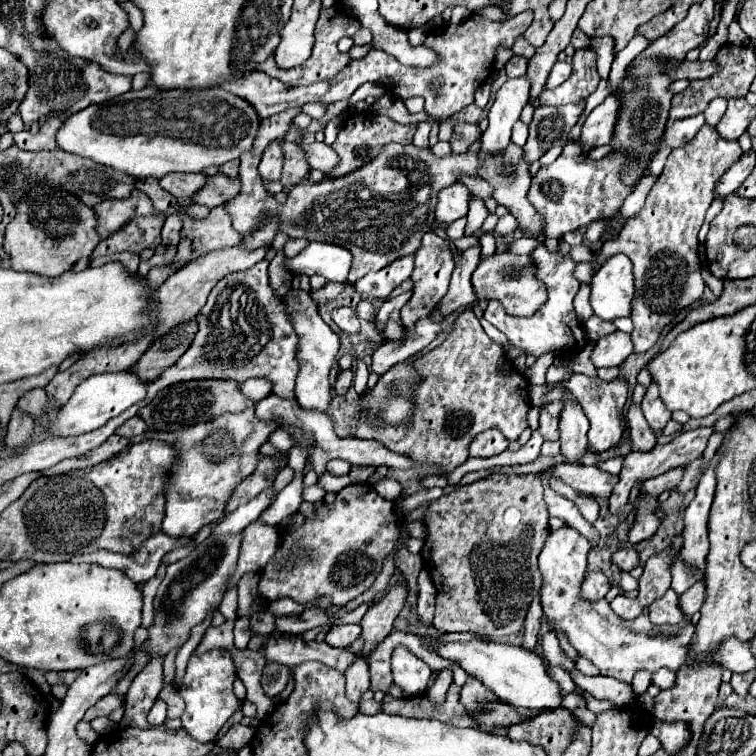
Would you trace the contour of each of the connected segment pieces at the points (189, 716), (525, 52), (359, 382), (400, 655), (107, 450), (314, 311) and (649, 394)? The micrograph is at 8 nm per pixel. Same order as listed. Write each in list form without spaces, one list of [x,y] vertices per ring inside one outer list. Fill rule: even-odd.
[[[210,650],[210,652],[197,657],[191,656],[188,661],[188,672],[184,674],[182,688],[178,688],[180,696],[186,702],[186,710],[182,714],[184,730],[196,738],[198,742],[212,742],[218,730],[226,724],[226,720],[242,710],[242,700],[236,698],[232,692],[232,682],[236,680],[236,666],[228,650]]]
[[[518,36],[514,46],[512,46],[512,52],[518,54],[518,56],[524,56],[524,58],[532,58],[534,56],[534,46],[524,36]]]
[[[356,359],[355,366],[354,390],[356,390],[356,394],[362,394],[366,390],[366,382],[368,382],[370,372],[366,363],[361,359]]]
[[[396,646],[392,652],[392,674],[394,682],[406,692],[406,696],[420,696],[426,692],[426,682],[432,670],[406,646]]]
[[[112,434],[102,446],[98,446],[96,450],[88,452],[88,454],[82,454],[80,458],[68,458],[64,462],[58,462],[56,466],[40,472],[40,476],[52,476],[52,474],[60,474],[60,472],[68,472],[68,470],[76,470],[76,468],[88,468],[88,466],[94,466],[102,460],[108,460],[112,456],[116,456],[120,450],[124,450],[126,446],[130,444],[128,438],[122,438],[118,434]]]
[[[290,290],[284,296],[284,304],[286,304],[286,314],[288,314],[288,318],[292,318],[292,326],[300,338],[300,342],[296,346],[296,360],[300,362],[300,370],[296,376],[296,402],[302,408],[326,412],[330,406],[330,400],[332,400],[328,372],[334,366],[336,356],[338,356],[338,348],[340,348],[338,334],[320,318],[318,306],[310,298],[308,292]]]
[[[654,382],[646,390],[646,396],[642,400],[642,412],[644,412],[644,418],[648,420],[648,424],[654,432],[660,432],[668,424],[668,420],[672,418],[670,410],[664,406],[664,402],[658,396],[658,388]]]

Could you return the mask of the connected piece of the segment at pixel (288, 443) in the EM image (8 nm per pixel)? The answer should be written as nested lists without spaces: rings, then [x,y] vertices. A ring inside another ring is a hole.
[[[278,428],[272,436],[270,436],[270,440],[268,440],[270,444],[274,444],[280,452],[288,452],[292,446],[294,446],[294,440],[292,440],[292,436],[288,434],[288,432],[284,432],[282,428]]]

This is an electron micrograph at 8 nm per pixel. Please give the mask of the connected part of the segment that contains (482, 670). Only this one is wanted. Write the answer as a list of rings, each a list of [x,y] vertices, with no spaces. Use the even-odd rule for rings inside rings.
[[[470,640],[470,642],[426,642],[430,650],[438,652],[440,658],[446,658],[460,666],[468,676],[480,680],[488,690],[492,690],[500,700],[512,702],[526,708],[560,708],[562,696],[558,682],[552,680],[546,672],[546,666],[540,656],[524,648],[488,642],[488,640]]]

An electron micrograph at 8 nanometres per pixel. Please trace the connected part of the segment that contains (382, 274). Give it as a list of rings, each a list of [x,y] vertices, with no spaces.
[[[408,254],[408,256],[398,258],[396,262],[388,264],[384,270],[366,274],[362,280],[353,285],[353,288],[362,294],[363,298],[371,301],[374,298],[384,300],[396,286],[400,286],[404,280],[410,278],[412,268],[414,268],[414,256]]]

